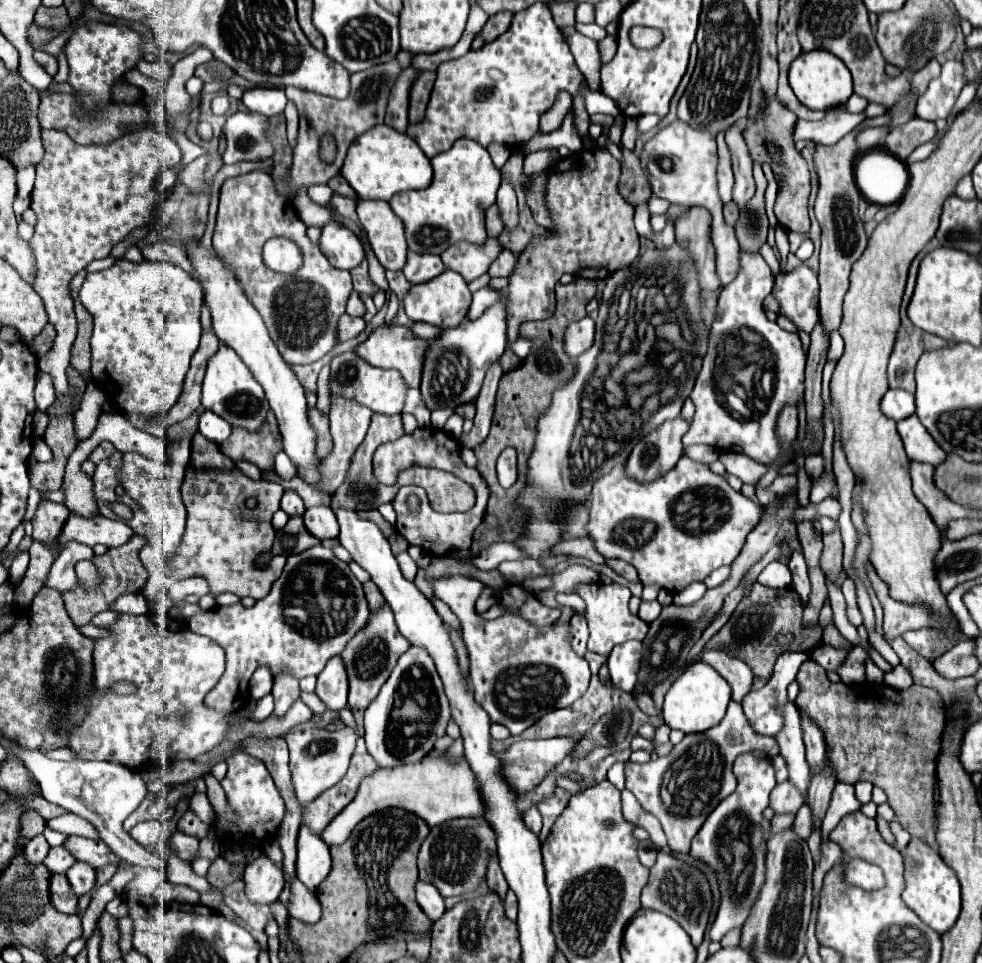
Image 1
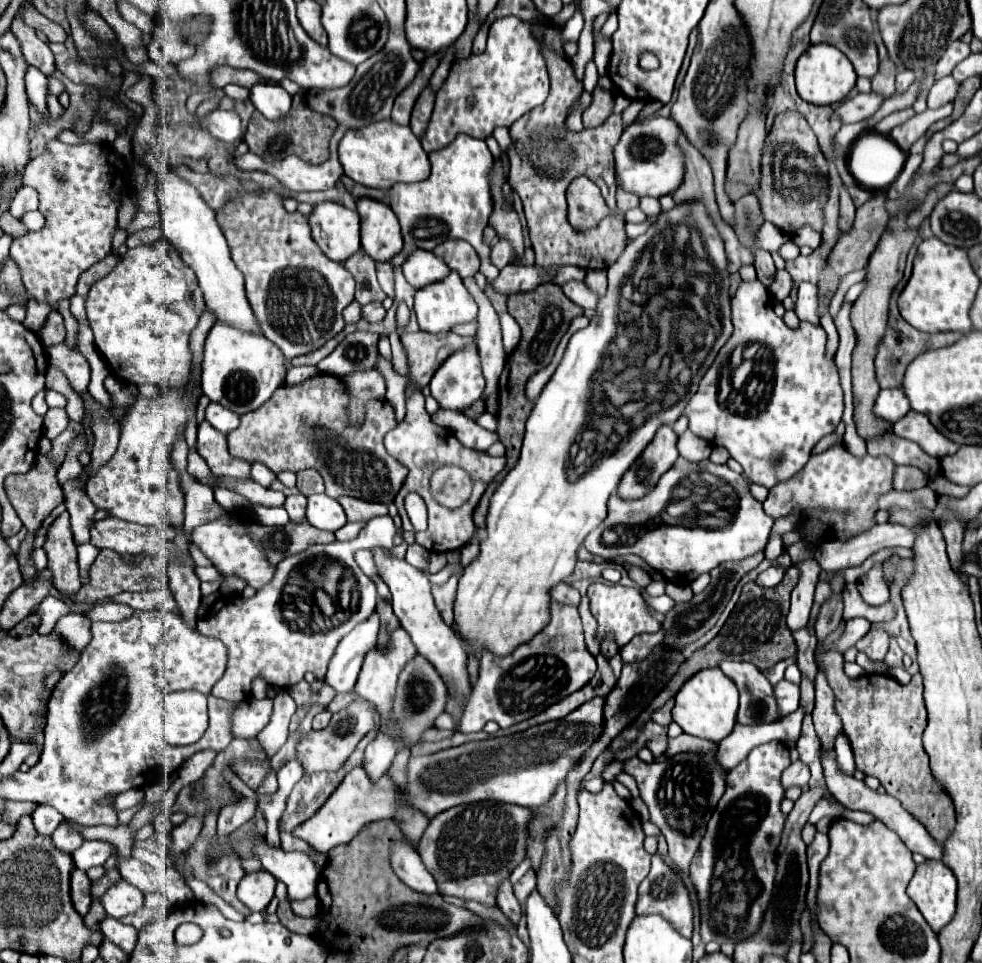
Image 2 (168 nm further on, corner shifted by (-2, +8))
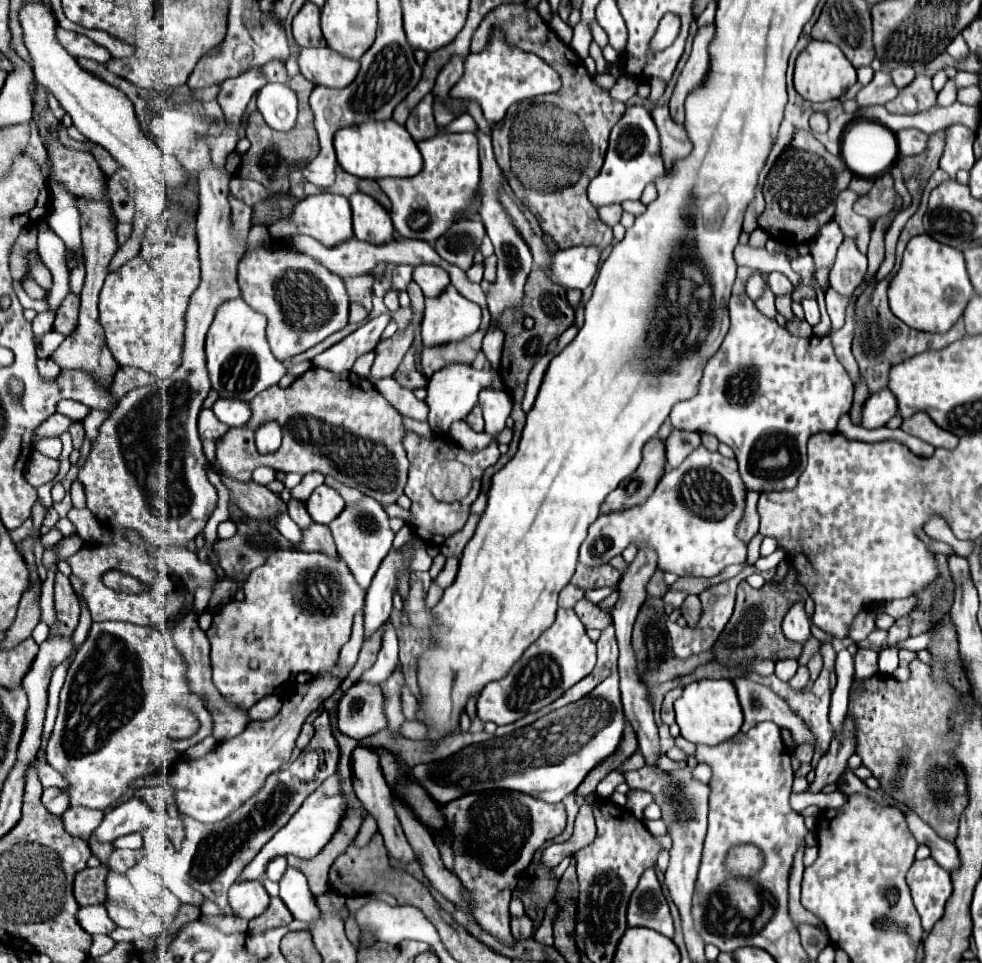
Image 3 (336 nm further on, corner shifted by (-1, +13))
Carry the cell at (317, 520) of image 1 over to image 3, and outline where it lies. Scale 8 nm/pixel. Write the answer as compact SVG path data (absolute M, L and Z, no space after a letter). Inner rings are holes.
M320 485L314 489L310 499L306 501L306 509L308 509L310 517L314 519L314 523L328 525L344 509L344 499L340 497L340 493L336 489L332 489L328 485Z

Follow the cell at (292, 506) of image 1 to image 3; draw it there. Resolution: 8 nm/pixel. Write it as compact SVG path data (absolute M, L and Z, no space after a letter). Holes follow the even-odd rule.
M298 499L288 501L288 515L298 523L300 529L308 529L312 525L312 519L310 519L310 515L306 511L306 505L302 501L298 501Z

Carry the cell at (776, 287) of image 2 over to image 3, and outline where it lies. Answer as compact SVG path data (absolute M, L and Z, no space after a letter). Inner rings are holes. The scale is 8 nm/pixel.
M780 295L776 297L776 311L786 319L792 321L794 313L792 313L792 297L790 295Z

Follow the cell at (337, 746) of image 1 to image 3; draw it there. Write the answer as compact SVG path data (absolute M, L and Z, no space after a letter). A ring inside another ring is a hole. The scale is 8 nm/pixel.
M358 681L340 699L338 729L352 739L364 739L386 727L384 693L378 683Z

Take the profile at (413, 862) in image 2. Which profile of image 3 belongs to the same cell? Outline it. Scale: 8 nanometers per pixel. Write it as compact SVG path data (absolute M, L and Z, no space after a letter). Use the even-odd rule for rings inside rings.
M356 747L356 749L352 751L352 771L354 771L354 775L352 775L354 793L356 793L356 797L362 801L366 813L370 813L370 815L376 819L378 831L380 831L380 835L384 837L384 845L386 845L388 853L390 853L392 857L396 857L398 861L402 861L404 865L410 863L410 861L414 861L414 859L416 859L416 857L414 857L414 851L412 851L412 847L410 847L410 843L406 841L406 837L404 837L404 833L402 833L402 827L400 827L400 821L398 821L396 811L394 811L392 791L390 791L386 779L382 777L380 763L378 763L378 755L376 755L372 749L368 749L368 747Z

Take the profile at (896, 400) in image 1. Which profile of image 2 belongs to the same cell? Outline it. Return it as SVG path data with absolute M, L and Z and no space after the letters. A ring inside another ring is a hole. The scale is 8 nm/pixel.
M901 388L895 390L881 390L879 398L875 402L875 414L887 422L897 422L901 416L905 416L911 410L911 404Z

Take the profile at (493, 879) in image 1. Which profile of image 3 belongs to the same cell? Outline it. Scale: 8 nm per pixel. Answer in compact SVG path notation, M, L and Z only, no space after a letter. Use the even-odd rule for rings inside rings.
M528 915L520 917L520 919L512 919L512 935L514 939L530 939L534 933L532 921Z

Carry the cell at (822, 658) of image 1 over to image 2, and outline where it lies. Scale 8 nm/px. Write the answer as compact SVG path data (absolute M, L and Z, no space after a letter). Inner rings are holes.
M855 618L855 620L845 622L845 630L839 636L839 640L835 640L833 650L845 654L849 648L853 648L857 644L857 640L861 640L869 632L869 628L871 628L871 624L865 618Z

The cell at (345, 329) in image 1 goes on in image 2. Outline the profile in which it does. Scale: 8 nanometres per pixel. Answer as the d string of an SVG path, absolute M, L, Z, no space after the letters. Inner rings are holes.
M369 302L361 306L361 318L367 322L381 322L385 318L385 308L381 306L381 302Z

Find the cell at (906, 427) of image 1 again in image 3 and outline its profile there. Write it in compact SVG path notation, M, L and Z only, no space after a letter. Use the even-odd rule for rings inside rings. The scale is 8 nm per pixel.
M916 413L910 419L902 421L902 431L934 445L934 447L944 447L944 449L954 449L958 445L958 437L946 429L940 429L926 413Z

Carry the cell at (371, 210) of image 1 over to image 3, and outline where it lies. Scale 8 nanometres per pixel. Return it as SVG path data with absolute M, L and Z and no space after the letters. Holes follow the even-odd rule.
M358 191L350 195L350 207L352 207L352 227L356 239L368 241L372 245L380 245L392 239L394 227L390 215L378 201Z

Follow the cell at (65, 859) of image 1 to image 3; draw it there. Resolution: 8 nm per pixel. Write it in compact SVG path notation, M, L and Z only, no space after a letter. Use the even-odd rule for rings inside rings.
M70 807L64 815L64 827L70 835L80 835L84 839L88 839L92 835L92 831L96 831L96 827L102 821L102 811L96 809L88 809L88 807Z

